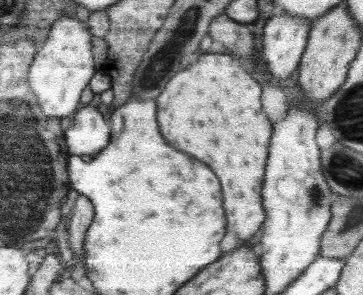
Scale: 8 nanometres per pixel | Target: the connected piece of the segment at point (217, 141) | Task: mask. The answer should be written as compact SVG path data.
M211 50L201 53L196 63L184 65L162 89L156 97L157 123L159 131L169 145L179 151L193 155L195 159L207 163L221 181L223 187L223 207L227 213L226 231L234 231L241 243L248 241L251 236L264 224L266 213L263 207L262 185L265 174L265 163L272 136L272 123L265 117L261 107L260 81L247 70L243 59L227 50Z

